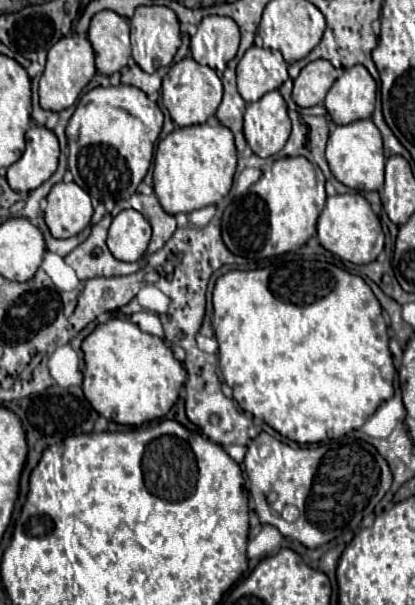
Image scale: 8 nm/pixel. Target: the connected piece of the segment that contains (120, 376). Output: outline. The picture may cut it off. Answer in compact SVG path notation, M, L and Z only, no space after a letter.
M110 318L82 342L84 350L84 396L92 408L116 424L140 426L142 422L162 418L178 400L186 380L182 362L176 360L170 346L152 334L142 332L130 320Z

